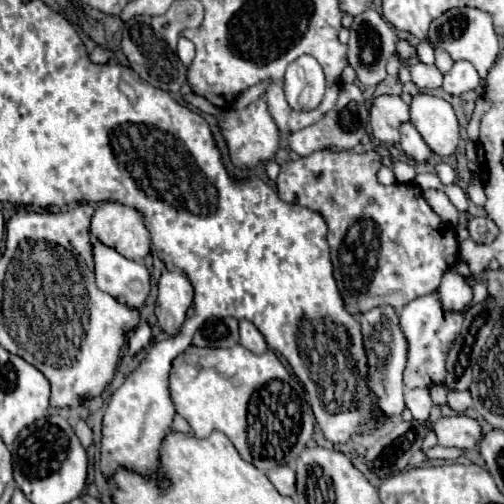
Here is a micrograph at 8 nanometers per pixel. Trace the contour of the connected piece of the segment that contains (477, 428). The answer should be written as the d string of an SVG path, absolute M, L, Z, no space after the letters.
M465 414L439 418L435 422L435 434L441 446L455 446L461 450L477 448L483 436L481 424L475 418L469 418Z

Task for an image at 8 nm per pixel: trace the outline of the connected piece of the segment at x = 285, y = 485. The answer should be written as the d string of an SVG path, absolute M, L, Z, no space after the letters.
M277 466L273 468L267 478L283 496L295 496L295 472L289 466Z

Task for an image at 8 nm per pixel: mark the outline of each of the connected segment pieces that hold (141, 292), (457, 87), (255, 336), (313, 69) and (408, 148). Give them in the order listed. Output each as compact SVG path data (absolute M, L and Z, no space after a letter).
M95 242L95 278L97 286L117 298L121 304L141 304L151 290L151 276L145 264L121 256L117 250Z
M465 60L455 62L443 80L443 90L453 96L461 96L463 92L475 90L479 86L481 86L481 78L479 78L477 70Z
M239 320L239 334L241 334L241 346L251 350L253 354L263 354L267 350L267 342L263 334L249 322L249 320Z
M313 56L297 58L285 74L285 96L293 110L313 110L325 94L325 76Z
M403 122L401 124L401 148L405 150L405 154L409 158L413 158L415 162L427 162L429 156L431 156L431 150L429 146L425 144L425 140L421 138L421 134L417 132L417 128L411 124L411 122Z

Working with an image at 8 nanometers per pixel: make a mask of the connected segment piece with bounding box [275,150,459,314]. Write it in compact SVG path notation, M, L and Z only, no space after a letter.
M317 150L305 158L285 162L275 180L279 198L285 202L295 202L317 210L327 220L329 232L327 242L331 246L331 260L335 266L335 280L345 300L345 306L351 314L367 312L375 306L393 306L403 308L411 300L429 294L441 282L441 276L453 266L459 258L459 240L455 226L443 222L433 208L425 202L421 188L413 182L383 186L377 180L381 168L381 156L375 150L361 154L349 154L347 150Z

